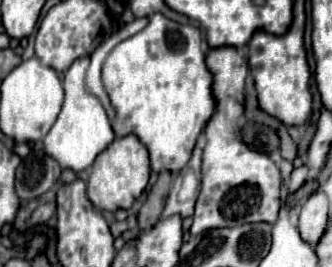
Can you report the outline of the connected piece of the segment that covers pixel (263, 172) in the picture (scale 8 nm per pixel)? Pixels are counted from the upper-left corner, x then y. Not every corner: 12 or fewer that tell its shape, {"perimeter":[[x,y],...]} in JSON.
{"perimeter":[[210,50],[204,130],[190,234],[274,224],[280,168],[238,138],[248,64]]}

